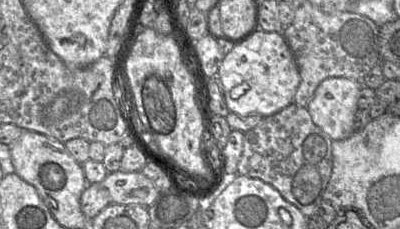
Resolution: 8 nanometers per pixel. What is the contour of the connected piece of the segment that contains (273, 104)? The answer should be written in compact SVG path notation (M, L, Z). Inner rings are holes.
M257 30L251 37L234 45L217 71L224 89L229 112L239 115L275 114L294 102L300 75L294 55L280 32Z

